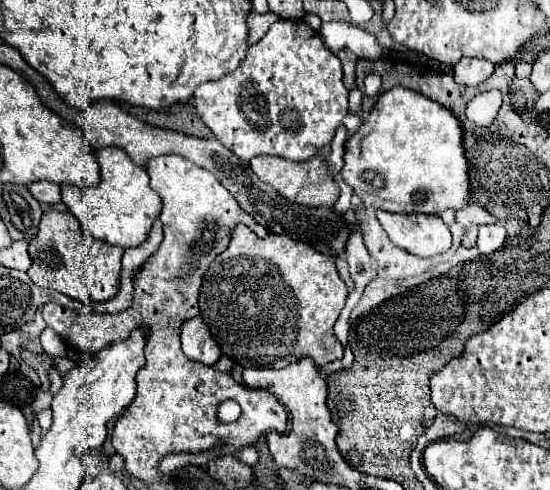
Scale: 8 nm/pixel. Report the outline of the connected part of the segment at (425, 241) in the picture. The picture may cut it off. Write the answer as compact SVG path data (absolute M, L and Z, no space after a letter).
M379 209L377 219L397 247L417 257L435 257L451 247L449 227L439 215L401 215Z

